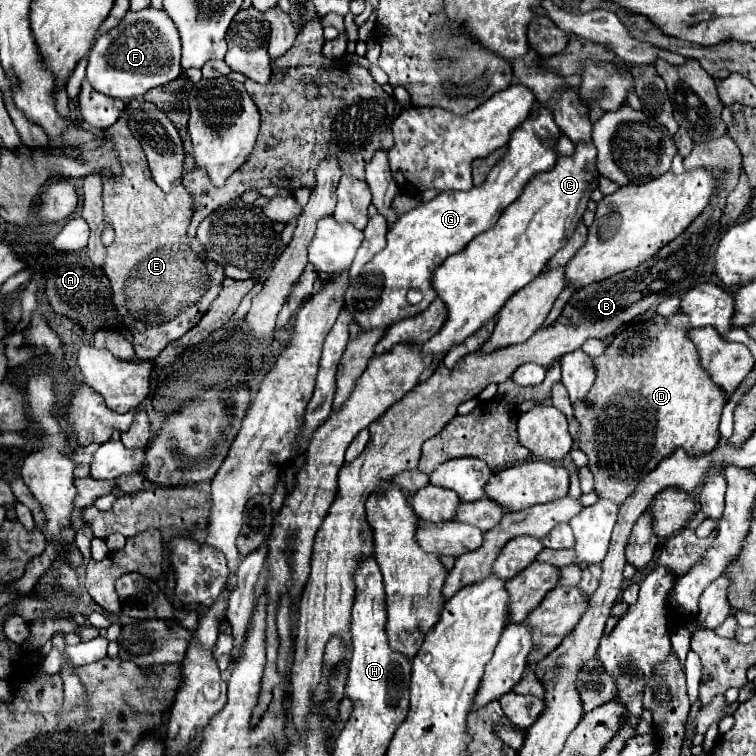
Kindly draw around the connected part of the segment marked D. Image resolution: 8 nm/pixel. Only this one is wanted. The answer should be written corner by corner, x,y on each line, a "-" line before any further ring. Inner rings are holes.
676,312
670,320
662,320
660,316
648,320
636,320
620,328
610,340
606,352
594,358
596,380
588,392
588,400
594,402
594,410
586,410
580,400
576,400
574,416
582,426
580,448
588,454
588,468
594,474
594,490
600,498
612,498
622,504
636,488
642,476
646,476
660,458
666,458
682,446
686,452
710,452
720,442
720,416
728,402
728,394
724,388
712,382
708,372
700,366
700,356
694,342
688,338
690,324
684,312

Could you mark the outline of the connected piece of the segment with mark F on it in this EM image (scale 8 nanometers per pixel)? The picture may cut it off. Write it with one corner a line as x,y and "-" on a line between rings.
146,8
128,12
122,24
96,40
88,54
86,78
96,92
118,100
132,100
144,96
150,88
168,84
180,76
180,36
176,26
162,10

